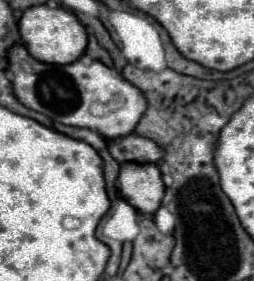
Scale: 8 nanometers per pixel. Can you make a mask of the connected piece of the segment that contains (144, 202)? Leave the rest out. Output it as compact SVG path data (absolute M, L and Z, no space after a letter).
M121 163L117 181L123 199L137 211L153 215L159 209L165 185L155 163Z

